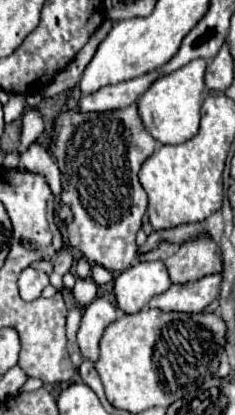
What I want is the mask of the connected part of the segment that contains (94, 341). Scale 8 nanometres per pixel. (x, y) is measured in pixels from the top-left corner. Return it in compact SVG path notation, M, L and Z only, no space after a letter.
M97 298L95 302L91 302L83 310L81 328L77 332L77 342L79 342L81 354L87 360L97 362L97 358L99 358L99 340L101 340L105 328L115 320L117 320L117 308L105 298Z

